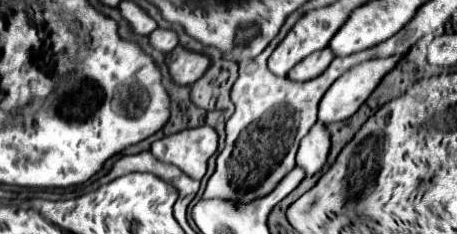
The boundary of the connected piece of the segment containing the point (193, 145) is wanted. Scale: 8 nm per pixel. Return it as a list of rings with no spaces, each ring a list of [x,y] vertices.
[[[203,125],[155,141],[151,153],[159,161],[177,165],[191,179],[201,179],[207,171],[209,157],[217,151],[217,139],[217,131]]]

